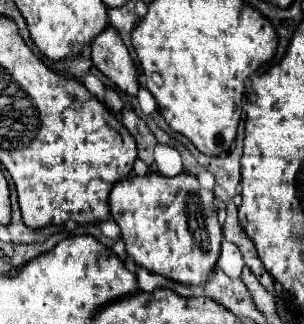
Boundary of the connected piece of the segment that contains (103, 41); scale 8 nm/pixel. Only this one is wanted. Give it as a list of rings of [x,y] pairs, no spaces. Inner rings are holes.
[[[114,27],[104,29],[90,47],[90,59],[120,91],[138,95],[140,83],[134,61]]]

